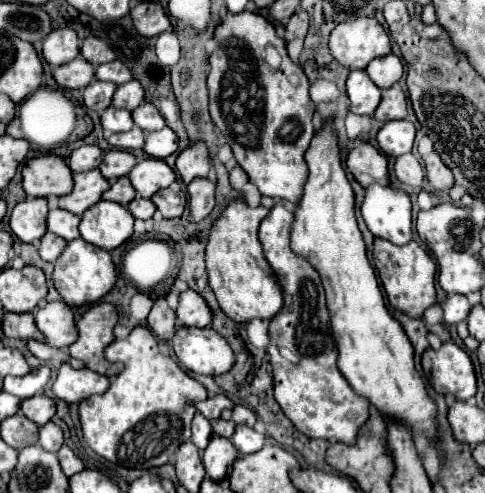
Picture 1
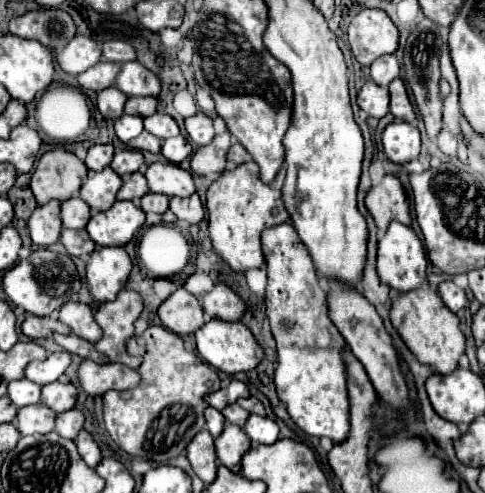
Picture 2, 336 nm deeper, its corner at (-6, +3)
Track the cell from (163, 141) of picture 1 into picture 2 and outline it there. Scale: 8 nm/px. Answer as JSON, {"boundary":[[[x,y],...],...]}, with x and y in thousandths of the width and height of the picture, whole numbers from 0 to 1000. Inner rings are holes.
{"boundary":[[[375,274],[334,286],[334,314],[338,314],[351,331],[363,331],[363,335],[367,335],[367,331],[379,327],[392,310],[396,310],[396,294],[392,294]]]}

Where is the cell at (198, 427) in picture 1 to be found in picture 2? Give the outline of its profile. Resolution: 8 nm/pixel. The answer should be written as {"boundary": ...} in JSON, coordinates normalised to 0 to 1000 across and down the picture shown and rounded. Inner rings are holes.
{"boundary":[[[429,826],[421,834],[421,846],[425,846],[425,866],[429,866],[433,882],[445,890],[458,878],[458,870],[462,870],[462,858],[466,858],[462,842],[454,834],[445,834],[441,826]]]}

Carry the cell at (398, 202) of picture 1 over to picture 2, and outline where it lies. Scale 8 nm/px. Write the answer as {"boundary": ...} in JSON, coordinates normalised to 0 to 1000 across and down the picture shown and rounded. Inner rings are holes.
{"boundary":[[[808,448],[779,489],[779,558],[812,590],[841,590],[878,570],[878,509],[849,460]]]}

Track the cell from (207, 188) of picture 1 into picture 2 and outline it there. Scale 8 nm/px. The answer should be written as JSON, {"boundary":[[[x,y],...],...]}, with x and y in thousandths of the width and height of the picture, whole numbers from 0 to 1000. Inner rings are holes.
{"boundary":[[[470,270],[445,274],[441,290],[425,294],[425,298],[412,298],[396,314],[396,327],[392,327],[396,347],[404,355],[416,355],[416,359],[462,351],[462,343],[466,343],[466,314],[470,314],[474,294],[478,294],[478,286],[474,286]]]}

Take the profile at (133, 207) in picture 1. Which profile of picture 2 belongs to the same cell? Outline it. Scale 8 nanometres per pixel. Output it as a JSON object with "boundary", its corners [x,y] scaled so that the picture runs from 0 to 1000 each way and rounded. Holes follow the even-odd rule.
{"boundary":[[[305,391],[301,400],[289,404],[289,420],[297,432],[342,432],[346,428],[346,400],[342,396],[326,396],[326,391]]]}

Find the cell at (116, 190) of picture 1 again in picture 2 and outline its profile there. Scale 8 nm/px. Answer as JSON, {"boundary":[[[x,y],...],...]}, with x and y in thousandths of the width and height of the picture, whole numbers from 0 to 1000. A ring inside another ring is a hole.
{"boundary":[[[272,351],[256,359],[256,375],[243,387],[243,404],[268,404],[268,408],[285,408],[289,400],[297,400],[305,391],[305,375],[301,375],[301,359],[293,351]]]}

